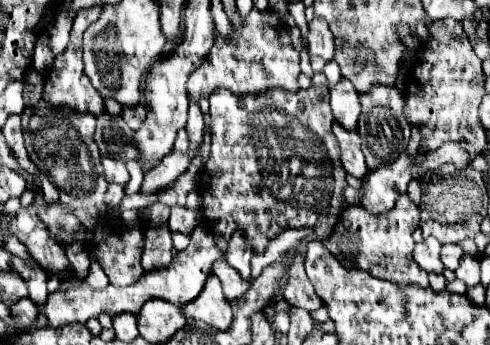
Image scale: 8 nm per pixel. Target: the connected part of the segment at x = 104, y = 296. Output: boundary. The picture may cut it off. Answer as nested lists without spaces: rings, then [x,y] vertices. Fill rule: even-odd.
[[[197,225],[191,233],[191,243],[187,249],[179,251],[171,265],[165,269],[157,269],[157,271],[149,271],[143,273],[139,281],[135,281],[129,287],[123,289],[115,289],[109,285],[109,281],[103,270],[97,263],[94,257],[91,257],[91,264],[89,268],[90,275],[81,280],[81,287],[73,287],[67,291],[55,291],[47,297],[47,303],[41,307],[37,305],[37,311],[43,313],[49,321],[51,327],[59,327],[65,323],[73,323],[73,321],[81,321],[85,323],[91,317],[99,317],[99,313],[109,313],[111,317],[123,311],[131,311],[131,313],[139,313],[141,305],[153,297],[171,301],[175,305],[183,305],[189,303],[191,299],[195,299],[205,283],[205,277],[211,273],[211,263],[215,259],[221,257],[221,251],[217,249],[215,241],[213,241],[213,233],[209,233],[209,229]],[[107,288],[107,289],[106,289]]]

